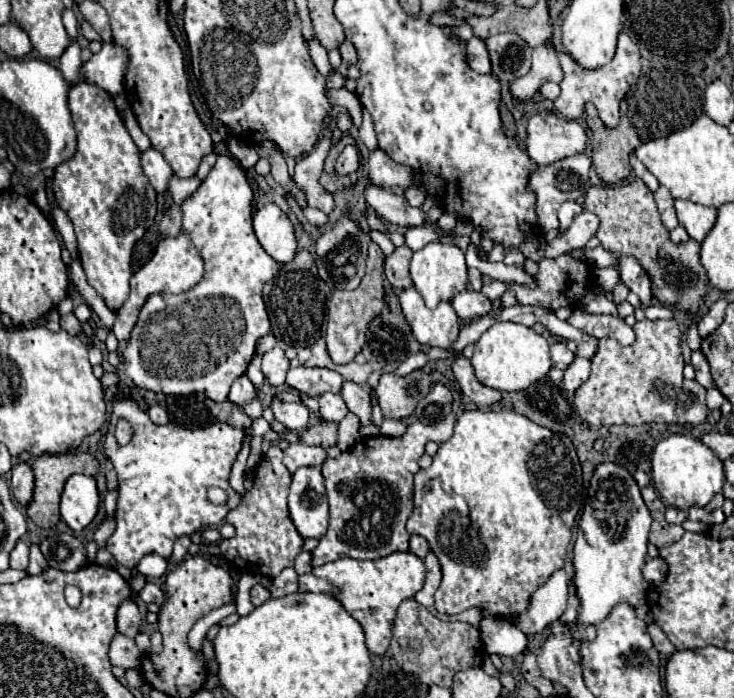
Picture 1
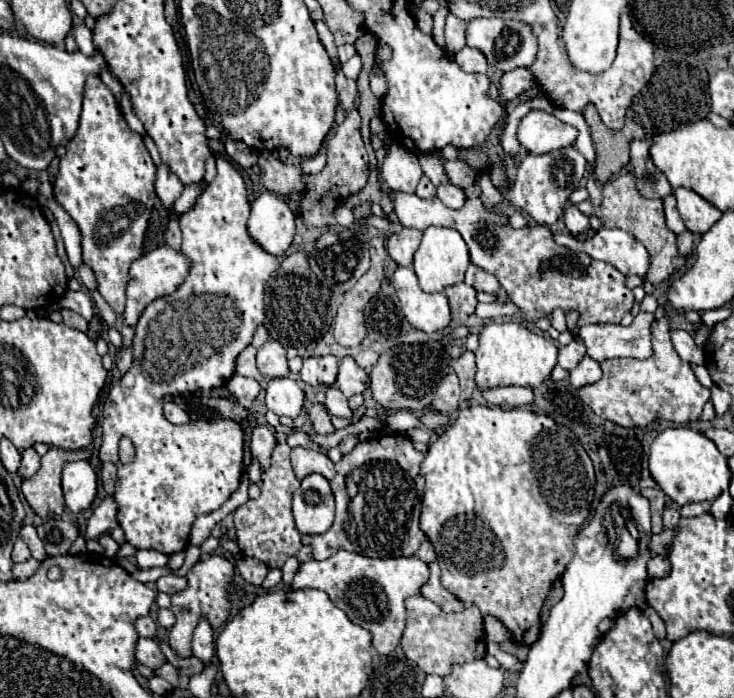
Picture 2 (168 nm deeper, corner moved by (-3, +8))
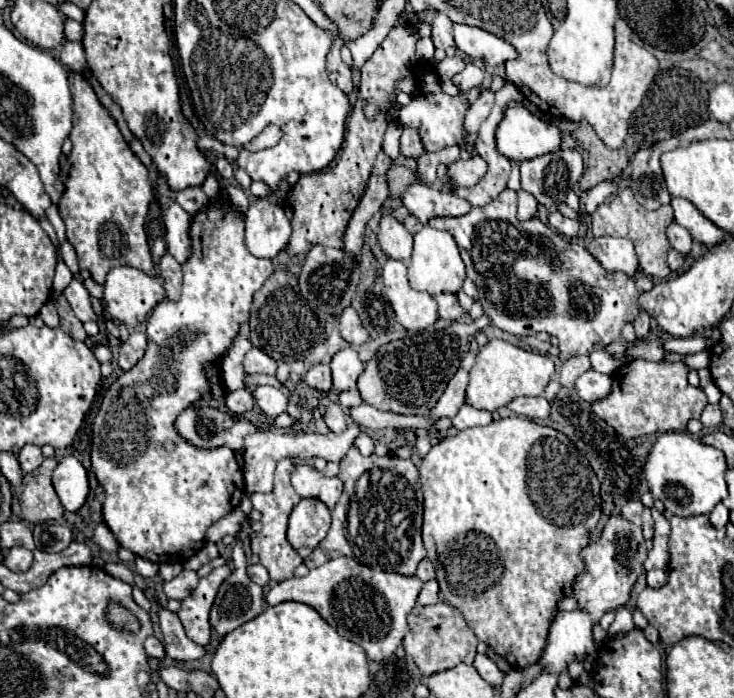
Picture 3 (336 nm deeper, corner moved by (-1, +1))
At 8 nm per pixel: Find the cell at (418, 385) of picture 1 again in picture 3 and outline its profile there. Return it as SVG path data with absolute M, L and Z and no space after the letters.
M488 315L464 323L454 321L450 327L442 331L422 331L418 335L390 341L388 345L380 347L378 353L366 363L366 369L358 377L358 391L364 403L390 413L400 415L422 415L428 417L432 407L438 403L444 387L454 377L460 367L462 345L470 345L470 339L478 329L490 325Z

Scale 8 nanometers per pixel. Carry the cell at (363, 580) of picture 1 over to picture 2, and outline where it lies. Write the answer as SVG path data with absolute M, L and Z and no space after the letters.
M338 550L326 560L310 560L300 566L290 588L318 588L324 590L332 604L342 608L350 620L372 632L372 646L378 654L390 654L400 642L406 624L404 600L420 592L420 586L428 580L428 564L418 556L400 558L368 558Z

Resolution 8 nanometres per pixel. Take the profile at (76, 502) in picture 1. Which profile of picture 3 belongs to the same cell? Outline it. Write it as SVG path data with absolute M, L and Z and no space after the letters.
M66 455L52 473L52 485L66 511L78 511L88 495L86 469L74 455Z

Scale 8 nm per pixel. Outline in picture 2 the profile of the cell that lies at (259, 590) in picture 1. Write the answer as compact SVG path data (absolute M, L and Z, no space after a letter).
M242 556L240 560L236 560L236 568L238 568L240 576L242 576L248 584L252 584L252 586L256 586L256 588L262 586L262 582L264 582L264 578L266 578L266 574L268 574L268 566L266 566L266 564L262 564L262 562L256 560L256 558L248 558L248 556Z

